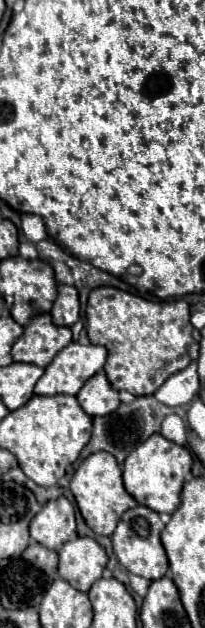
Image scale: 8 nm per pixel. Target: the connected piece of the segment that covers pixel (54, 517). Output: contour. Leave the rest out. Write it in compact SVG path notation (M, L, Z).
M59 497L43 505L43 509L31 519L31 537L47 549L59 551L65 541L75 533L75 507L67 497Z

